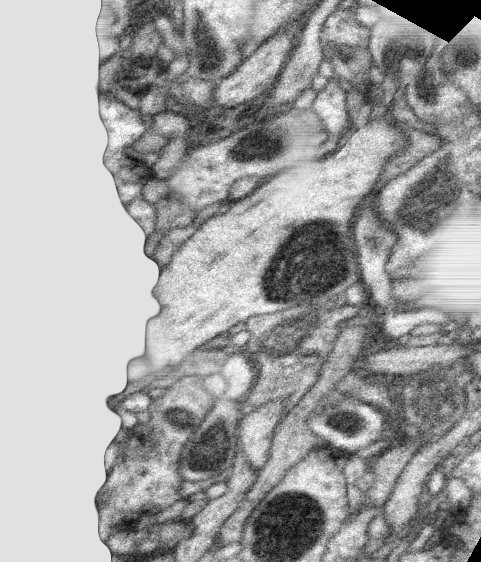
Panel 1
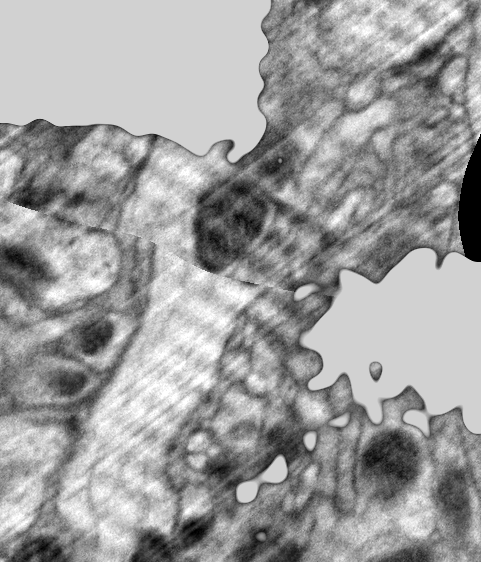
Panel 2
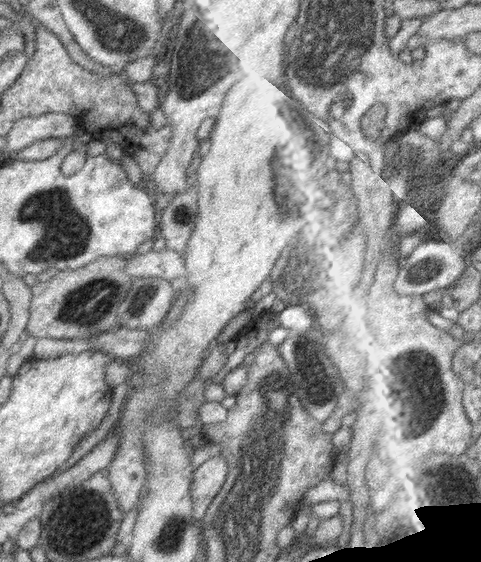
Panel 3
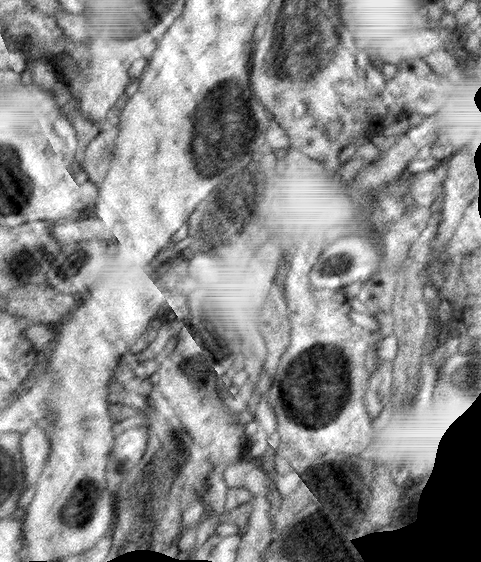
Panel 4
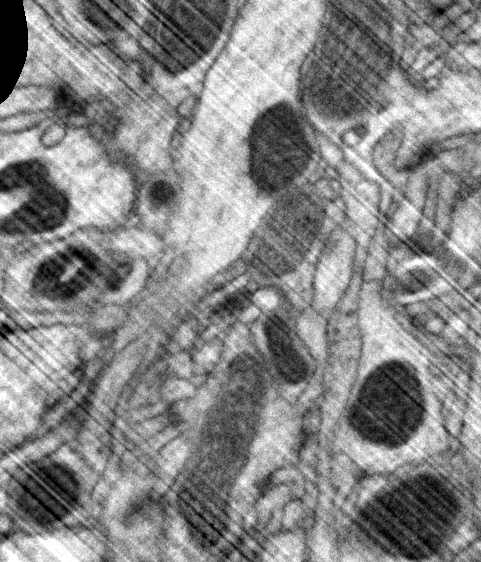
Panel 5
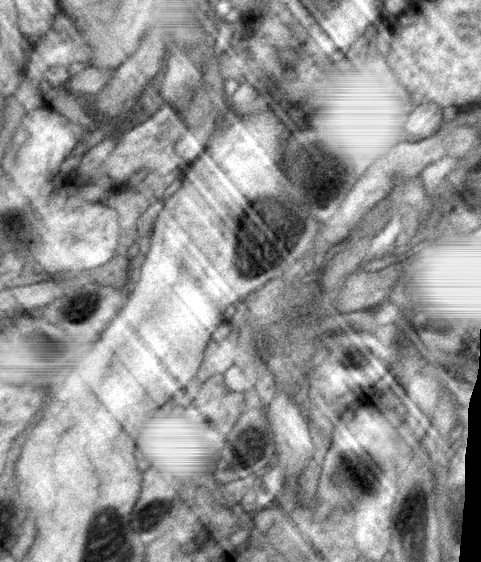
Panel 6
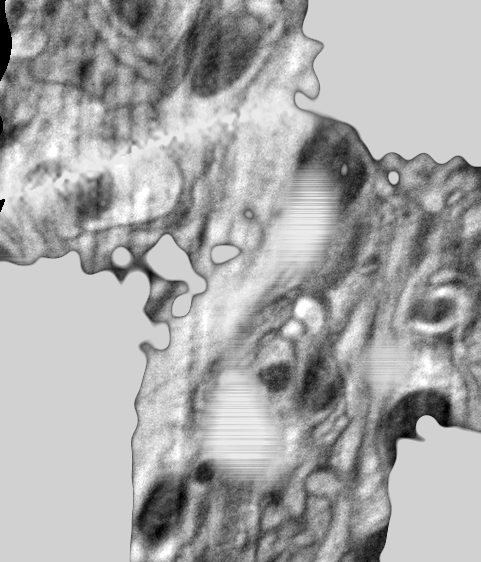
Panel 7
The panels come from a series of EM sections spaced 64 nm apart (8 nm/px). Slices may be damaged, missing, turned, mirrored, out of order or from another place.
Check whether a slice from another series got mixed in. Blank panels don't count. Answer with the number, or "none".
none

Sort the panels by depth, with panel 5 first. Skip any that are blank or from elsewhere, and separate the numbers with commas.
5, 3, 4, 7, 1, 2, 6

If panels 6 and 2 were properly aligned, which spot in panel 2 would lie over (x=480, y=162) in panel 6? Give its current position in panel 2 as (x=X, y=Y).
(x=427, y=120)

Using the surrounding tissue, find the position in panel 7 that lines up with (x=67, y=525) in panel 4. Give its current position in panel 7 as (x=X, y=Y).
(x=145, y=532)

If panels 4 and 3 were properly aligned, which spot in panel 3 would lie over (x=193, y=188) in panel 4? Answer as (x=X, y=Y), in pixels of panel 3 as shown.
(x=276, y=238)

